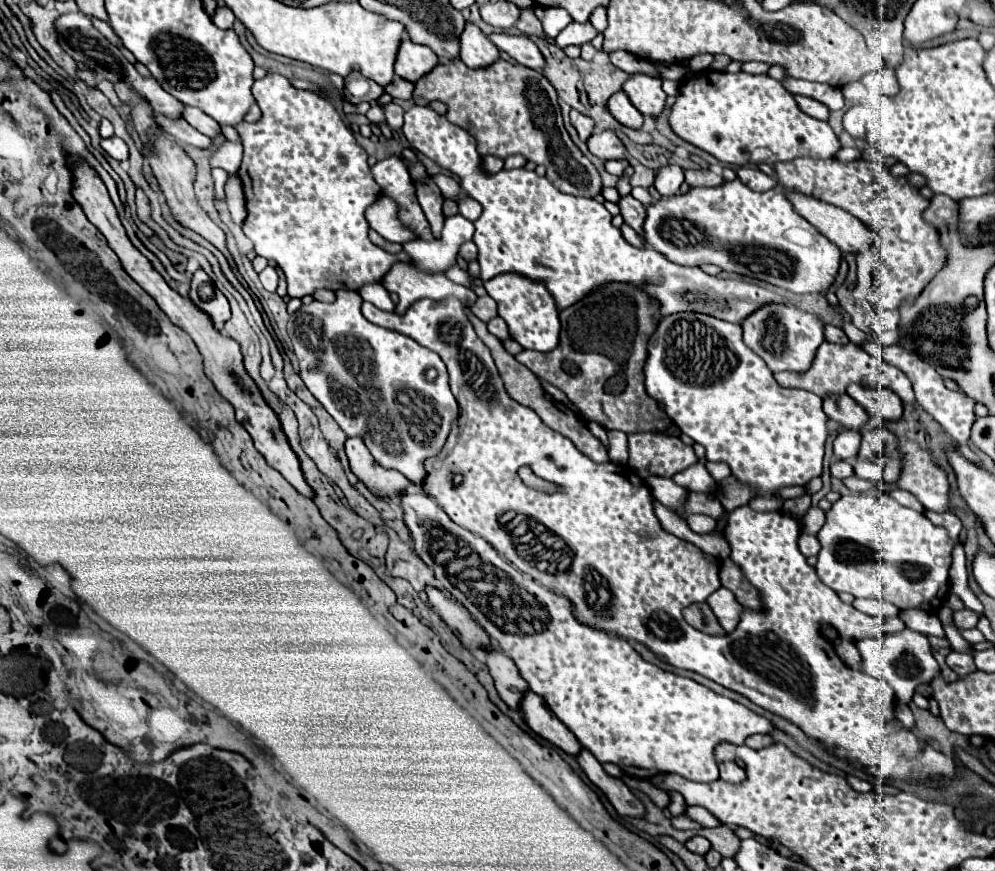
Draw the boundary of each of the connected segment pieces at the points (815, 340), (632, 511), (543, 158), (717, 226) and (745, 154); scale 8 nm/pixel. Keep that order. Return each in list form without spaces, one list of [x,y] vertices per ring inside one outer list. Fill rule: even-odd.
[[[763,304],[759,312],[751,312],[747,320],[741,324],[743,328],[743,340],[745,344],[761,356],[771,372],[803,372],[811,366],[815,350],[825,340],[823,336],[823,322],[817,314],[801,310],[793,304]]]
[[[423,298],[411,304],[405,314],[385,312],[371,302],[363,302],[361,312],[369,322],[411,336],[421,346],[437,352],[449,370],[451,390],[459,404],[459,418],[453,424],[443,452],[425,462],[429,474],[427,492],[455,524],[485,538],[497,552],[509,556],[509,562],[513,562],[521,572],[529,574],[535,582],[569,598],[575,606],[575,616],[583,624],[643,642],[671,666],[699,672],[701,676],[707,676],[717,684],[747,696],[757,706],[795,722],[807,736],[825,742],[827,748],[835,750],[835,754],[855,762],[877,778],[919,780],[937,774],[955,774],[955,764],[951,758],[933,750],[931,746],[921,746],[909,730],[889,724],[893,716],[891,696],[895,700],[893,690],[883,680],[875,680],[853,668],[847,668],[845,662],[835,654],[833,646],[821,636],[823,622],[835,626],[839,636],[851,642],[859,642],[867,636],[881,636],[885,632],[899,632],[905,628],[905,622],[897,616],[881,620],[841,602],[841,598],[817,578],[815,570],[809,568],[807,558],[799,552],[797,538],[801,534],[801,526],[795,518],[783,512],[755,512],[749,506],[739,506],[727,516],[725,534],[731,544],[731,560],[741,568],[747,582],[761,594],[761,610],[743,606],[743,622],[739,622],[739,628],[727,636],[703,634],[685,622],[683,608],[691,606],[693,602],[705,602],[707,596],[719,588],[719,560],[663,530],[653,510],[653,496],[647,484],[635,472],[613,462],[591,462],[573,446],[569,438],[551,430],[535,414],[535,410],[511,400],[489,348],[477,338],[459,300],[445,298],[435,302]],[[525,464],[529,464],[537,476],[561,484],[563,492],[543,494],[527,488],[517,474],[519,466]],[[505,512],[523,514],[529,520],[529,530],[515,538],[513,532],[499,522]]]
[[[455,58],[449,62],[439,62],[416,84],[395,76],[395,80],[385,86],[385,92],[389,92],[394,99],[415,100],[418,97],[424,105],[433,100],[445,102],[447,120],[473,134],[477,152],[481,156],[491,154],[505,160],[509,156],[521,154],[535,164],[543,164],[547,168],[549,182],[565,194],[593,198],[601,192],[603,184],[597,168],[571,142],[563,126],[557,92],[551,82],[537,70],[523,68],[521,64],[507,62],[503,58],[495,60],[495,64],[489,64],[487,68],[473,70]],[[541,122],[547,122],[549,130],[541,128]]]
[[[733,180],[715,188],[691,188],[687,194],[661,198],[657,204],[647,206],[643,224],[645,240],[657,252],[665,254],[671,262],[681,266],[717,264],[727,272],[737,272],[757,280],[765,280],[795,294],[827,292],[835,282],[841,266],[841,250],[831,244],[813,224],[799,216],[791,202],[777,188],[767,192],[753,192],[743,182]]]
[[[703,70],[703,72],[689,74],[681,82],[675,104],[671,106],[669,126],[685,142],[709,152],[711,156],[715,156],[725,164],[735,164],[735,166],[745,166],[745,164],[749,166],[749,164],[761,164],[761,162],[767,162],[773,166],[777,162],[789,162],[803,156],[833,158],[835,152],[841,148],[829,124],[803,114],[803,110],[797,106],[797,102],[783,88],[781,82],[773,80],[769,74],[749,74],[743,70],[737,74],[717,72],[717,70]]]

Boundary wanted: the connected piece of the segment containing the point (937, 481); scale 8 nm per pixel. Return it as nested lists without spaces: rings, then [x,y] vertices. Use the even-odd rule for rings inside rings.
[[[899,438],[899,440],[903,448],[905,466],[897,486],[915,494],[927,510],[933,512],[949,510],[947,474],[933,462],[927,450],[921,450],[915,442],[907,438]]]

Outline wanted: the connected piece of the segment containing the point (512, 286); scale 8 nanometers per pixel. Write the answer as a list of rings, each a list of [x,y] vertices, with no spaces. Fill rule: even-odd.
[[[505,272],[487,280],[483,286],[489,292],[489,296],[499,304],[499,316],[507,322],[509,334],[523,348],[537,352],[551,352],[559,346],[559,330],[561,330],[559,310],[555,306],[553,296],[543,286],[543,282],[527,280],[527,276],[519,276],[515,272]]]

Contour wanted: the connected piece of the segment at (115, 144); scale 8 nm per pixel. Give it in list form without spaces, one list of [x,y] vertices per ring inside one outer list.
[[[111,136],[111,138],[103,140],[101,146],[103,146],[103,150],[105,150],[111,158],[115,158],[115,160],[119,160],[119,162],[123,162],[123,160],[129,158],[129,148],[127,148],[127,144],[125,144],[121,138],[117,138],[117,136]]]

